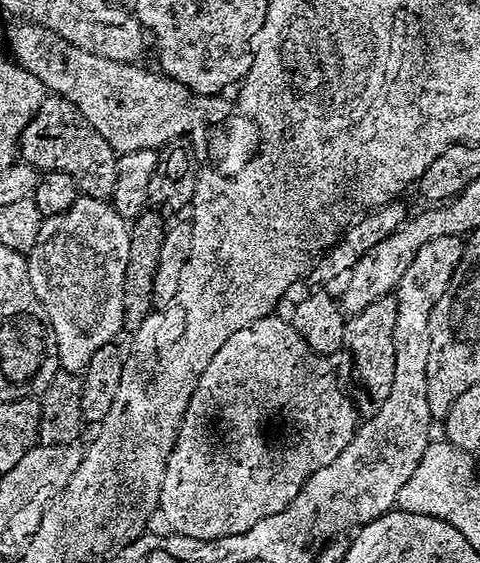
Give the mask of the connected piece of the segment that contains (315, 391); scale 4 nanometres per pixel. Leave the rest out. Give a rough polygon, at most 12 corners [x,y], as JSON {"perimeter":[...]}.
{"perimeter":[[293,319],[228,334],[161,500],[190,530],[280,511],[356,435]]}

